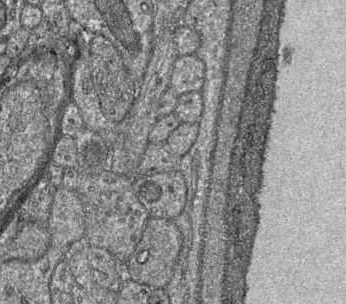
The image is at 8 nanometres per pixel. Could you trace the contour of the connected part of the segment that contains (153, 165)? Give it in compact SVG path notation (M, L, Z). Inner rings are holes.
M149 143L137 168L138 176L151 176L171 170L178 170L179 157L166 143Z

